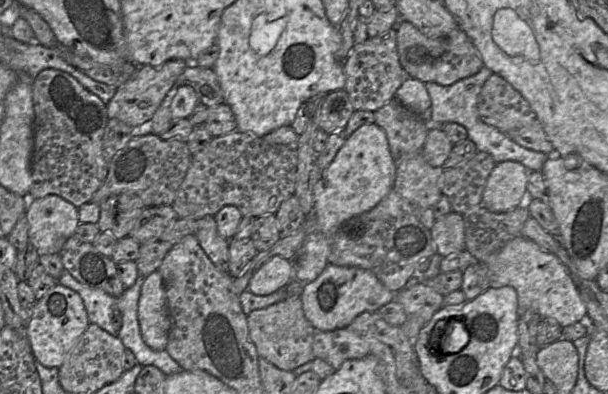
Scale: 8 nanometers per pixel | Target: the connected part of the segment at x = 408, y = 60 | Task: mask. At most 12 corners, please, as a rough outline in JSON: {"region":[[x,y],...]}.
{"region":[[404,20],[397,29],[407,76],[449,86],[484,66],[460,27],[430,38]]}

